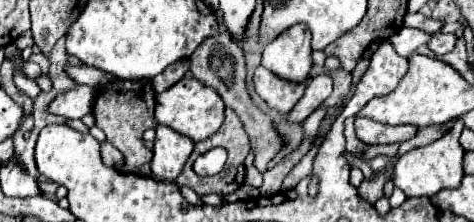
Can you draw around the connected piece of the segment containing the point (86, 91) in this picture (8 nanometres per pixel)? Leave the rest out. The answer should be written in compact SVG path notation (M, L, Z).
M77 85L73 91L59 95L51 103L49 111L57 113L57 115L65 115L69 119L83 119L85 115L89 115L93 111L93 93L95 93L95 89L91 89L87 85Z

